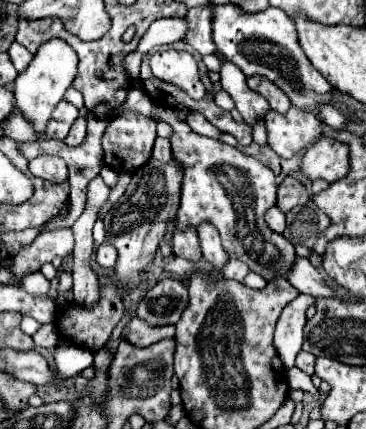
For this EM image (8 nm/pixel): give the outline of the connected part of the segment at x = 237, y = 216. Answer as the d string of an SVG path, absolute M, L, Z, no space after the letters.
M160 111L156 121L164 121L172 127L172 155L176 167L182 169L176 225L198 227L202 221L208 221L220 231L222 247L228 257L240 259L268 283L286 277L296 259L294 245L284 235L270 231L264 223L264 213L268 207L276 205L278 185L274 173L258 159L248 157L226 143L194 133L174 111Z

